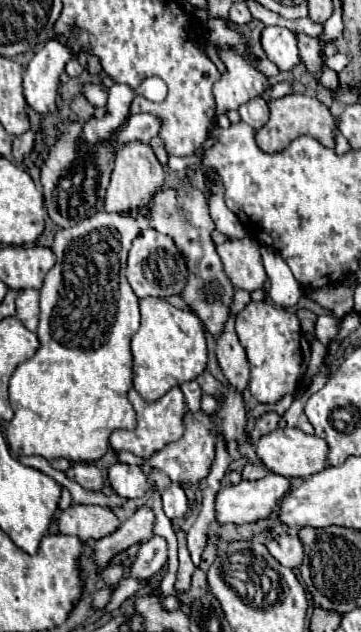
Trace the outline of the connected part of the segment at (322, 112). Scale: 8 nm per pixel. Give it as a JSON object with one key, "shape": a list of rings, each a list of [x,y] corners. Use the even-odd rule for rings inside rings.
{"shape":[[[293,93],[293,95],[287,95],[287,97],[271,101],[269,109],[271,109],[269,121],[255,133],[255,139],[257,139],[257,145],[259,145],[261,151],[279,153],[299,135],[311,135],[311,137],[319,139],[323,145],[327,145],[327,147],[335,145],[335,141],[333,141],[335,117],[331,115],[331,111],[317,97]]]}

